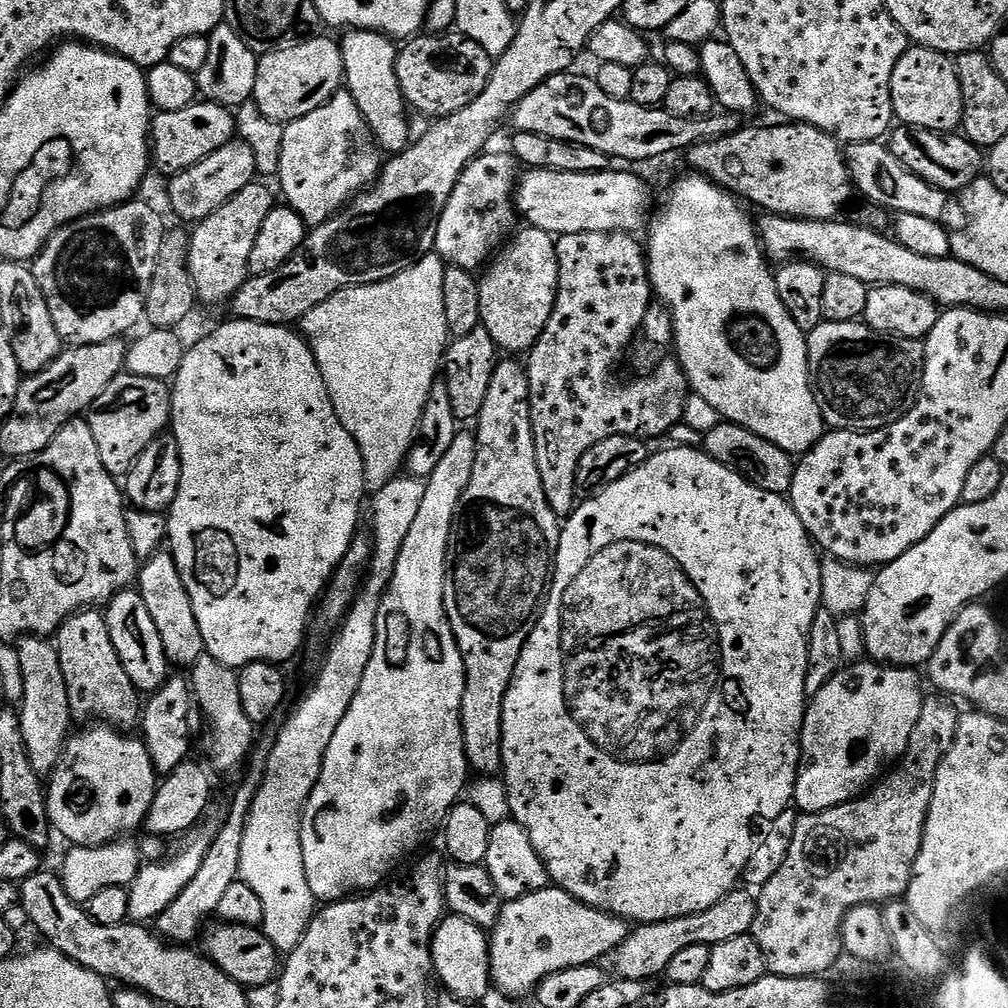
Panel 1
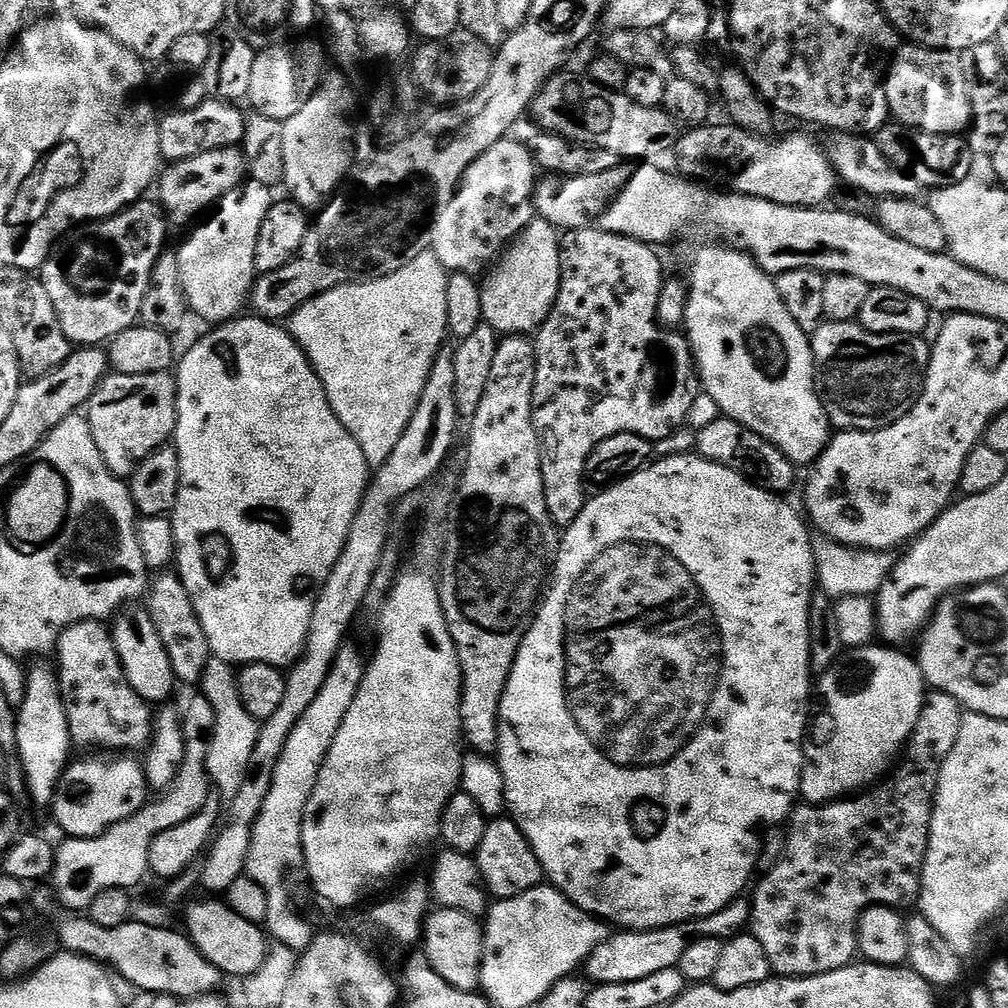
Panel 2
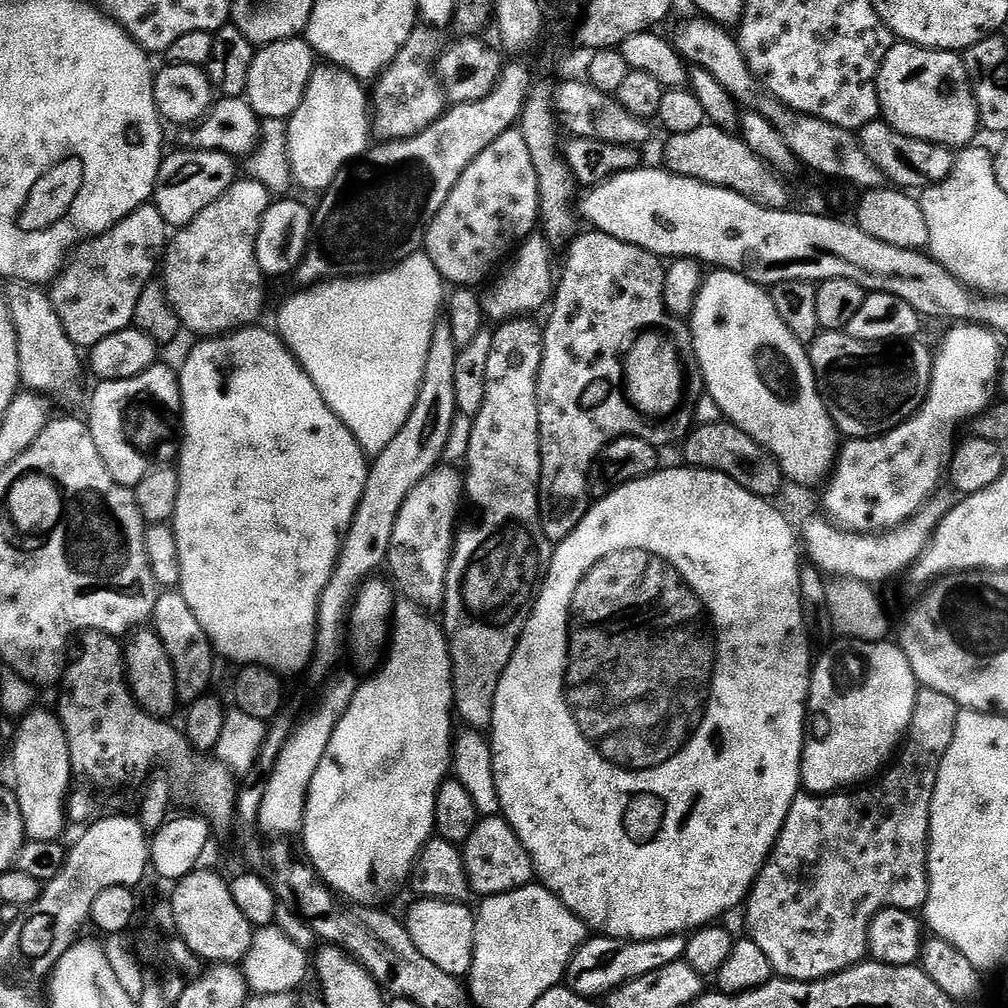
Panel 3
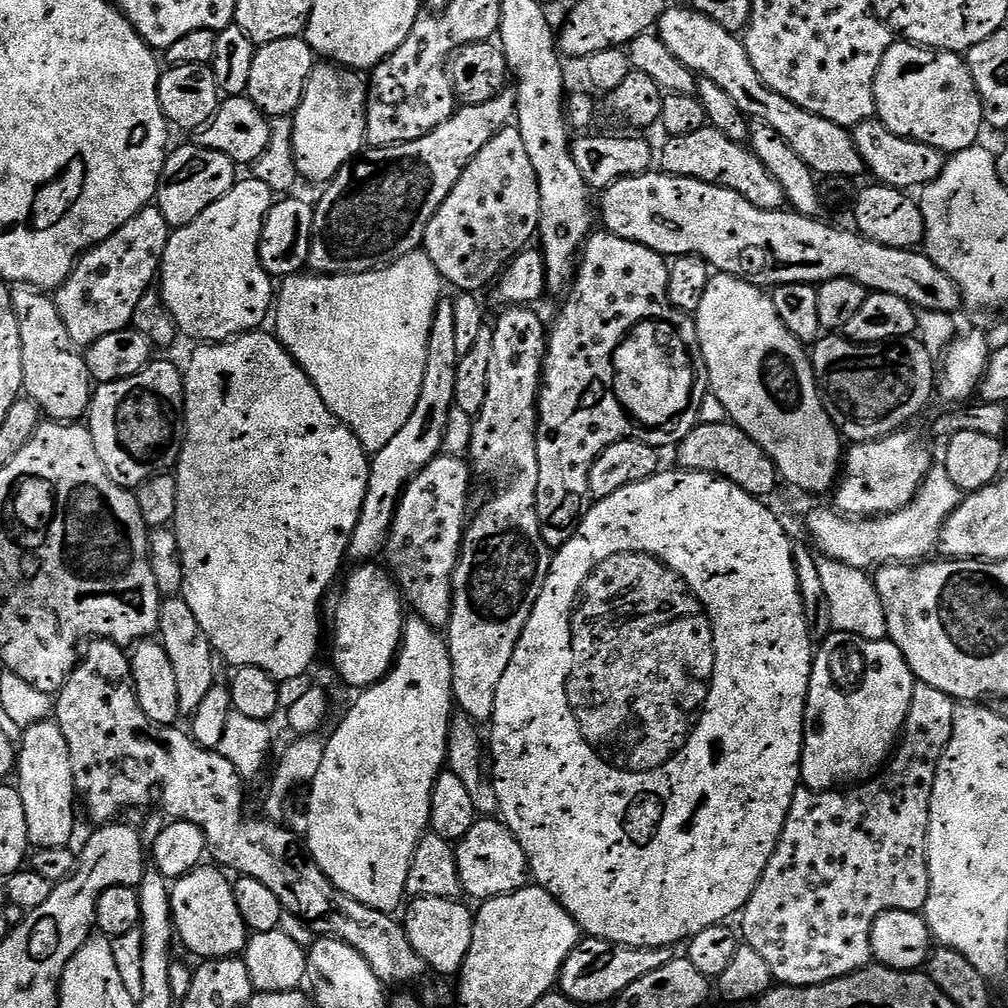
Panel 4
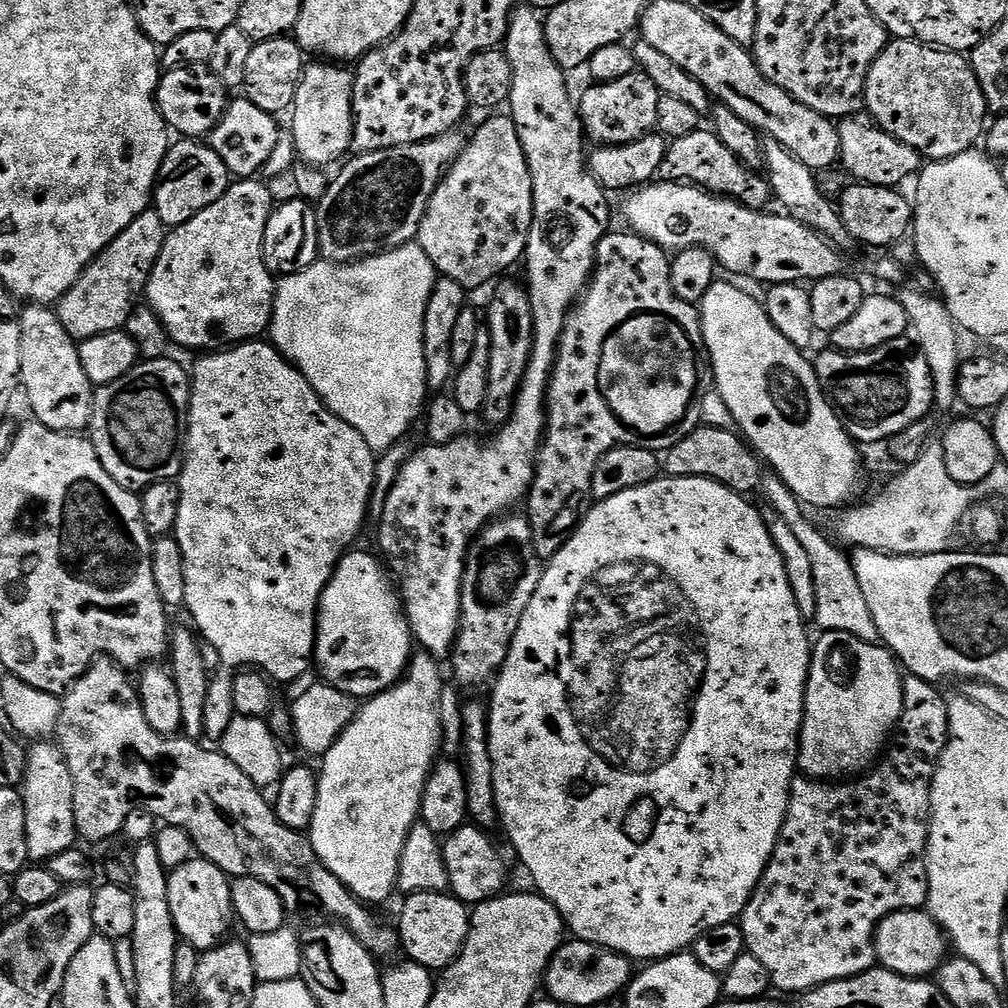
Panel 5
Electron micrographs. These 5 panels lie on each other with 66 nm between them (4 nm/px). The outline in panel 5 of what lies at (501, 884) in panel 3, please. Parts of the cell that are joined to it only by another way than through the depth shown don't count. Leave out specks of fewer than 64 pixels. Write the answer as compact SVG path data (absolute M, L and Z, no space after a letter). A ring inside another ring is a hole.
M466 822L458 830L447 833L442 840L442 851L446 862L448 887L451 895L461 900L465 906L483 904L485 900L493 899L505 891L504 883L508 880L508 864L500 853L500 848L488 837L489 833L475 823Z

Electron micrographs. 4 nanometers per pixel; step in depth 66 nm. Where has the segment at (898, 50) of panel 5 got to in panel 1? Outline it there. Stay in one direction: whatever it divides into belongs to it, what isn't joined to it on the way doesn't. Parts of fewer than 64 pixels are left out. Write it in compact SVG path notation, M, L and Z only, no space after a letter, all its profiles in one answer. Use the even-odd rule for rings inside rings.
M909 47L908 51L902 54L898 66L894 66L894 74L890 78L890 94L895 119L901 125L925 128L931 132L956 132L961 127L964 118L964 95L951 55L936 52L933 48Z

